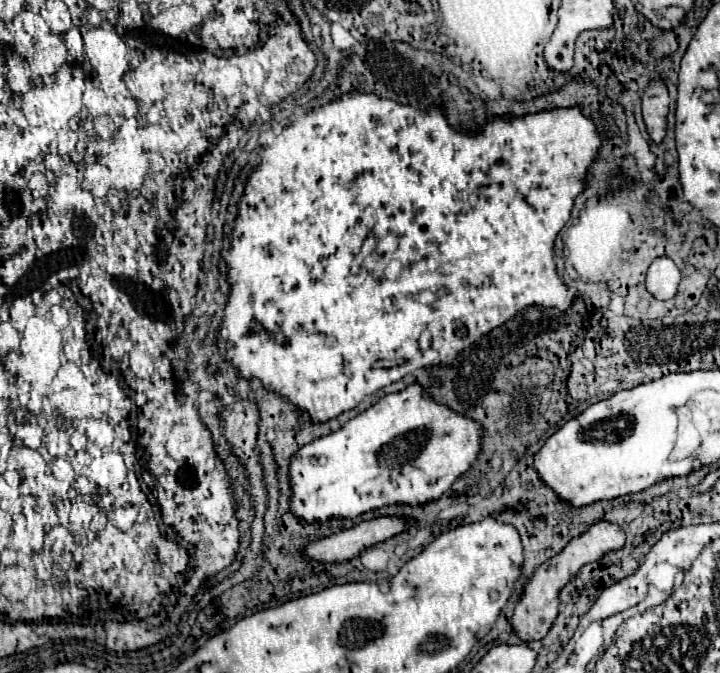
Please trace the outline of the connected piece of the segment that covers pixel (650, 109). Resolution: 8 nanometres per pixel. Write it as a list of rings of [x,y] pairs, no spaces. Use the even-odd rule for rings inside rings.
[[[651,82],[651,86],[641,96],[641,112],[647,132],[655,144],[665,138],[665,116],[669,110],[669,94],[663,82]]]

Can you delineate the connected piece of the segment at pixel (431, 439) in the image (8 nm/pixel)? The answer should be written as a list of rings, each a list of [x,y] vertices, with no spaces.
[[[411,384],[401,392],[383,396],[343,428],[305,444],[291,458],[291,512],[307,522],[323,522],[329,518],[357,518],[367,510],[389,504],[425,504],[437,500],[475,464],[481,438],[483,426],[477,420],[425,396],[421,384]]]

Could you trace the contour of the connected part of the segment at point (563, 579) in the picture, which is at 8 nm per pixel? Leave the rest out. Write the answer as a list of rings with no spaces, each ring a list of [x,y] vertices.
[[[599,522],[599,524],[593,524],[587,532],[583,532],[583,536],[577,536],[575,540],[571,540],[571,544],[567,544],[567,548],[563,548],[563,552],[559,552],[559,556],[553,556],[551,560],[547,560],[547,564],[541,564],[535,570],[535,576],[531,576],[531,580],[527,582],[523,598],[515,606],[515,612],[513,612],[513,618],[511,618],[511,626],[517,632],[517,636],[521,640],[525,640],[525,642],[543,640],[547,636],[549,628],[553,626],[555,618],[557,618],[559,592],[565,588],[565,584],[585,564],[597,562],[607,552],[621,550],[623,546],[625,546],[625,530],[619,524],[613,524],[613,522]]]

